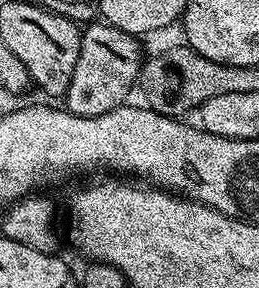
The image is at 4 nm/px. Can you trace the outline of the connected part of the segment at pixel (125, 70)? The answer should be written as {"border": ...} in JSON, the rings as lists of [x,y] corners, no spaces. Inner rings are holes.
{"border":[[[95,20],[82,30],[82,39],[80,40],[80,56],[76,56],[76,69],[72,71],[72,84],[68,84],[68,92],[64,96],[64,106],[65,109],[69,110],[71,114],[75,114],[76,116],[84,116],[87,118],[88,116],[104,116],[104,112],[112,112],[116,107],[123,105],[127,101],[126,98],[130,94],[130,89],[135,89],[136,83],[139,81],[141,72],[142,72],[142,63],[144,61],[144,53],[142,54],[142,46],[137,37],[133,34],[129,34],[128,32],[124,32],[120,28],[116,28],[115,26],[109,26],[105,20]]]}

